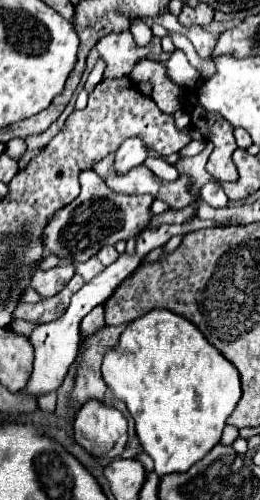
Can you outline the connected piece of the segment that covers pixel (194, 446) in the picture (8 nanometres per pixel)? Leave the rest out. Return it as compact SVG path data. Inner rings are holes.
M151 309L149 313L133 319L123 329L119 343L105 353L101 371L107 387L115 397L125 401L131 417L135 419L139 441L153 457L155 473L159 477L187 471L193 463L203 459L203 455L219 443L225 419L233 413L241 399L241 381L235 367L219 355L219 351L191 321L167 309Z

